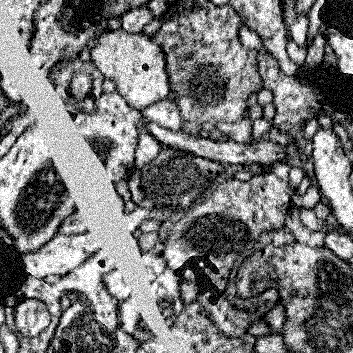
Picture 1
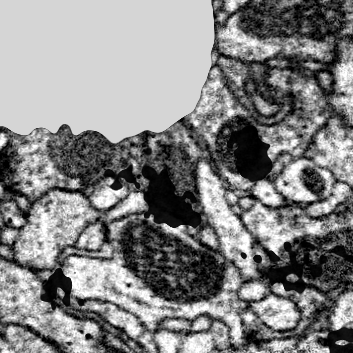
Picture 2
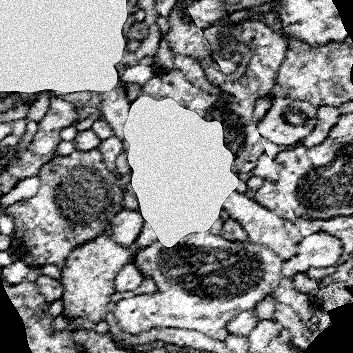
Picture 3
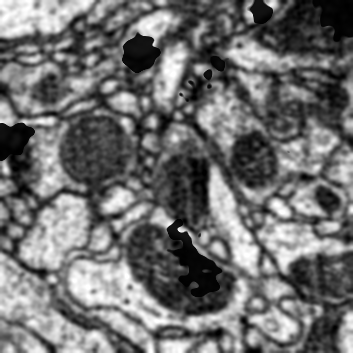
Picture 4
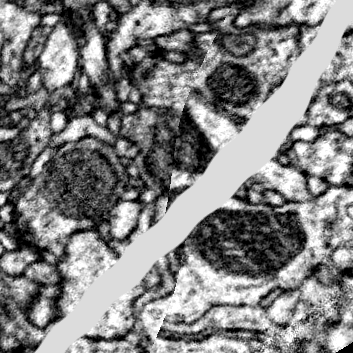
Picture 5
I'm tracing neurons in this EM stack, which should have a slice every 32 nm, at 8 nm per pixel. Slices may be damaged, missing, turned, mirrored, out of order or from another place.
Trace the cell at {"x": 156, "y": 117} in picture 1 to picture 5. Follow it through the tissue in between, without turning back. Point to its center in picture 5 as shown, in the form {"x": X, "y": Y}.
{"x": 123, "y": 218}

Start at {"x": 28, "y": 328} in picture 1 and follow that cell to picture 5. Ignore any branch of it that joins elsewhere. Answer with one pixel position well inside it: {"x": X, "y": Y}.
{"x": 236, "y": 250}

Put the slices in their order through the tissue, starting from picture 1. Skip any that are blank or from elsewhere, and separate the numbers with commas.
1, 3, 2, 4, 5

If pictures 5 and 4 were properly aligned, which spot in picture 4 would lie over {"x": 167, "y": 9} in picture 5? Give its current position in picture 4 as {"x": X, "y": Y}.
{"x": 260, "y": 49}

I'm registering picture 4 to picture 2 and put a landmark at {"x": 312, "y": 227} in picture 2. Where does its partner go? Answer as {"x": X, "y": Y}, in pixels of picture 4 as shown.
{"x": 321, "y": 244}

